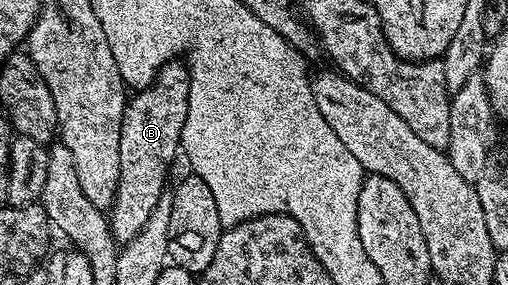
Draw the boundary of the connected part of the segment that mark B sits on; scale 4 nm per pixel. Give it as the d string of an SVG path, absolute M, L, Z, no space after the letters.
M180 59L171 60L157 72L157 77L147 88L140 89L136 94L128 97L125 113L121 119L121 133L119 134L119 182L115 190L113 207L108 209L109 229L118 245L124 246L134 239L146 225L151 210L155 208L159 196L166 192L169 180L169 167L173 159L178 159L183 134L183 122L187 122L189 109L189 70Z

